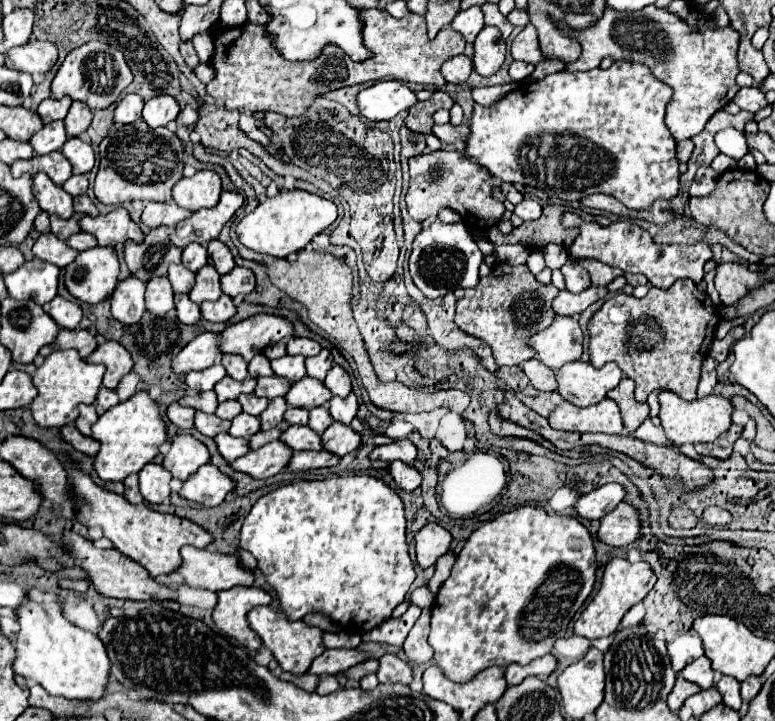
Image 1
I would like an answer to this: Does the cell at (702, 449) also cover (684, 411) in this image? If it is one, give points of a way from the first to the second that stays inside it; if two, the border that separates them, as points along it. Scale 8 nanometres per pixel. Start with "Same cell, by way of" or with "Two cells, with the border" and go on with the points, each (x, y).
Two cells, with the border (694, 445), (699, 443), (714, 442), (714, 440), (718, 439), (718, 436), (721, 436), (733, 424)

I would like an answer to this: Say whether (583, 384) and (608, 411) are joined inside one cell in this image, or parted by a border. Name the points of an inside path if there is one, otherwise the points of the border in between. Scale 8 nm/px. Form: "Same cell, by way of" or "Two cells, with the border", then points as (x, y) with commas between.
Two cells, with the border (565, 401), (573, 404), (575, 407), (587, 408), (588, 406), (598, 405), (607, 397)

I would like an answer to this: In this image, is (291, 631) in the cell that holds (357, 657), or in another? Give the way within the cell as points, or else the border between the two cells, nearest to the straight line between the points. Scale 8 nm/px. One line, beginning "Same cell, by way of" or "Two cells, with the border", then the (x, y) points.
Two cells, with the border (309, 672), (310, 666), (313, 664), (313, 661), (315, 659), (318, 659), (318, 656), (321, 656), (327, 649)

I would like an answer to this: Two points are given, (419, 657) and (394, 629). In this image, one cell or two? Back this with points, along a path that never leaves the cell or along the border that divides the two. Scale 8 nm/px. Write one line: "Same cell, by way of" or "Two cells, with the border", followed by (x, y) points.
Two cells, with the border (403, 646), (406, 636), (408, 636), (410, 630), (414, 627), (415, 621), (419, 618), (419, 613), (421, 613), (421, 609)

